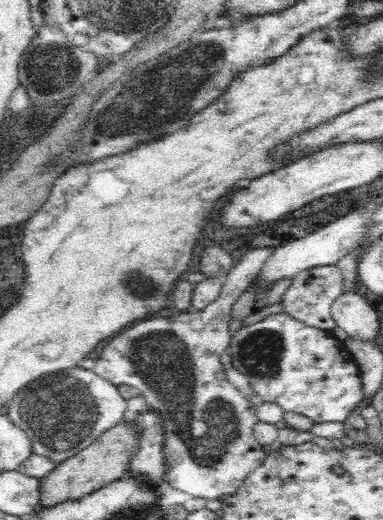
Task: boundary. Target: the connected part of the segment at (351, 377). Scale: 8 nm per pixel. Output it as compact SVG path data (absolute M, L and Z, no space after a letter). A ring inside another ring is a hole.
M286 313L270 314L254 324L242 325L231 335L226 353L231 356L232 365L248 377L254 392L263 402L274 402L285 412L306 415L316 423L344 422L352 408L365 398L358 363L346 350L344 343L331 331L308 326Z

